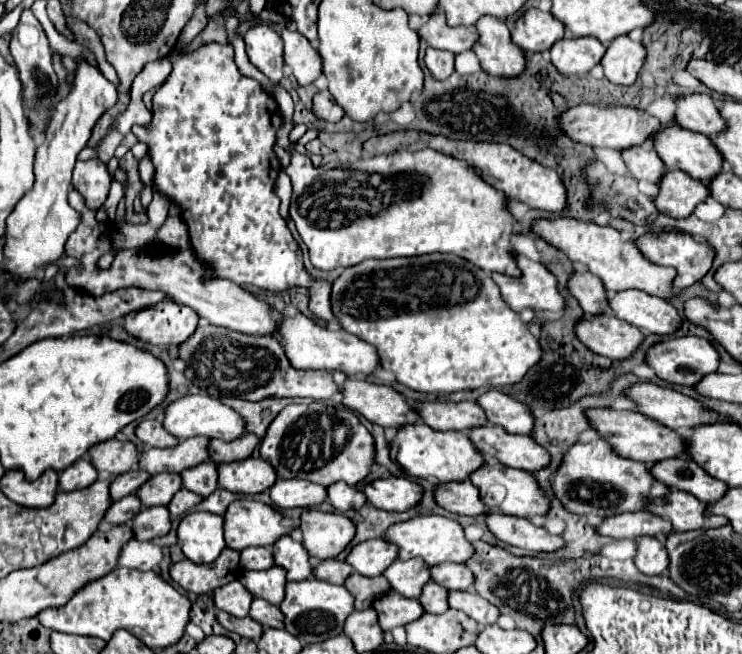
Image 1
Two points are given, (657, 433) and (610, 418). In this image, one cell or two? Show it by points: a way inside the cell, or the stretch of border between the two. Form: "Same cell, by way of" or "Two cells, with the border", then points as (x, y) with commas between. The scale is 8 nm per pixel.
Same cell, by way of (652, 434)

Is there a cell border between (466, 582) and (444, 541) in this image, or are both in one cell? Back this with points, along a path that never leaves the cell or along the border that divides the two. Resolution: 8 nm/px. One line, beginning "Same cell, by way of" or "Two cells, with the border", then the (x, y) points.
Two cells, with the border (429, 567), (439, 566), (440, 563), (444, 564), (449, 562), (465, 564)

